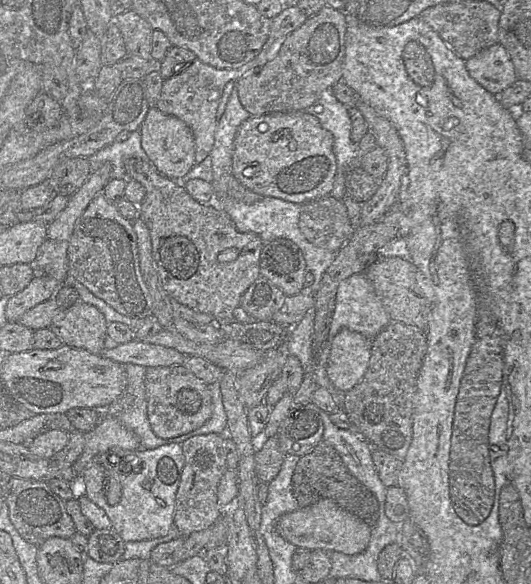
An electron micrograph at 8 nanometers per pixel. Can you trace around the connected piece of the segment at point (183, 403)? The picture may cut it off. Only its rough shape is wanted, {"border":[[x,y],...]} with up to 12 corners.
{"border":[[185,365],[145,368],[147,417],[168,439],[212,415]]}

